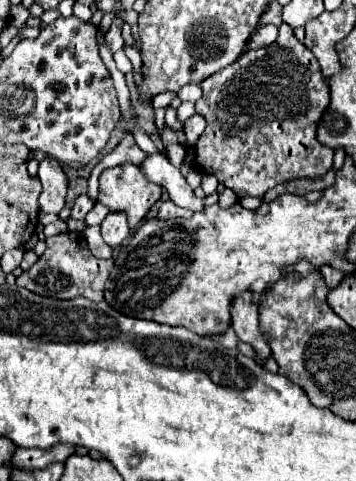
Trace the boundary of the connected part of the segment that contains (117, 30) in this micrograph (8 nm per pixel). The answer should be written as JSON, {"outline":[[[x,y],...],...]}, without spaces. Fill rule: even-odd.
{"outline":[[[111,25],[109,31],[107,31],[107,35],[105,35],[105,41],[107,41],[107,47],[109,47],[111,51],[119,51],[119,49],[125,45],[125,41],[123,41],[123,37],[121,37],[121,27]]]}

